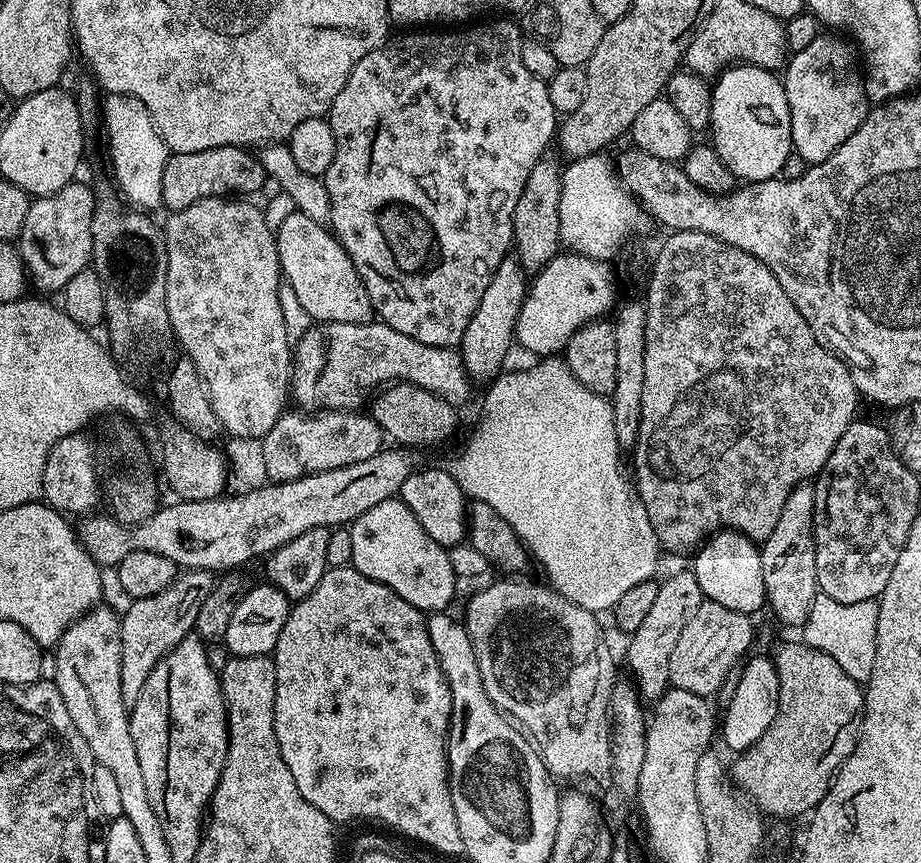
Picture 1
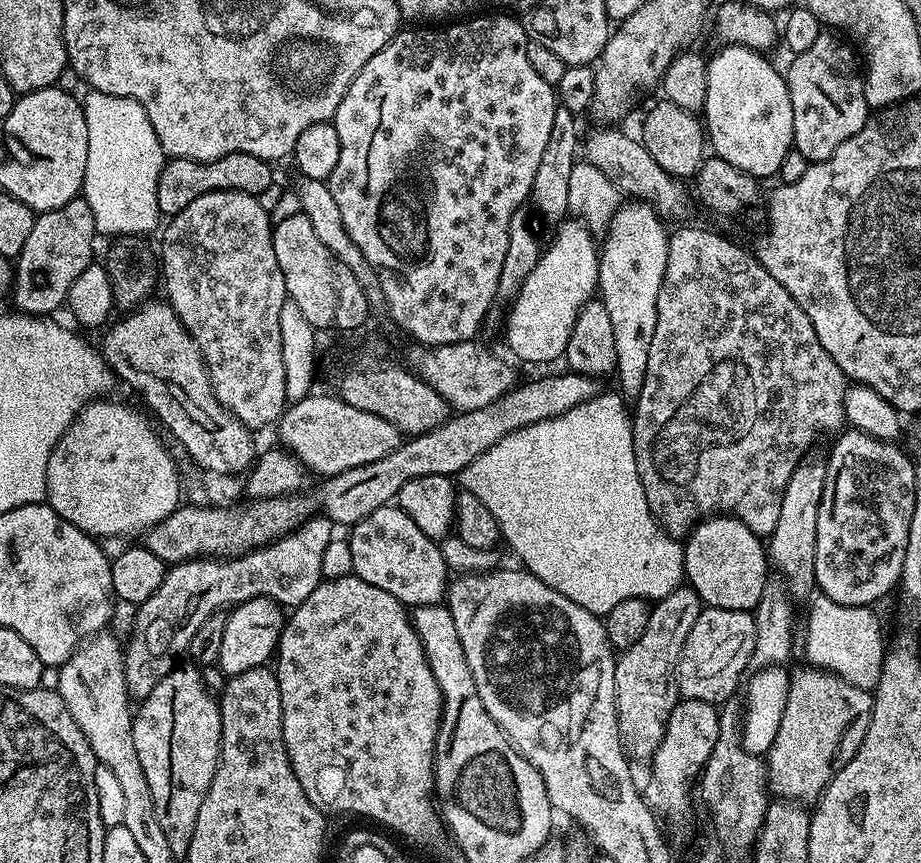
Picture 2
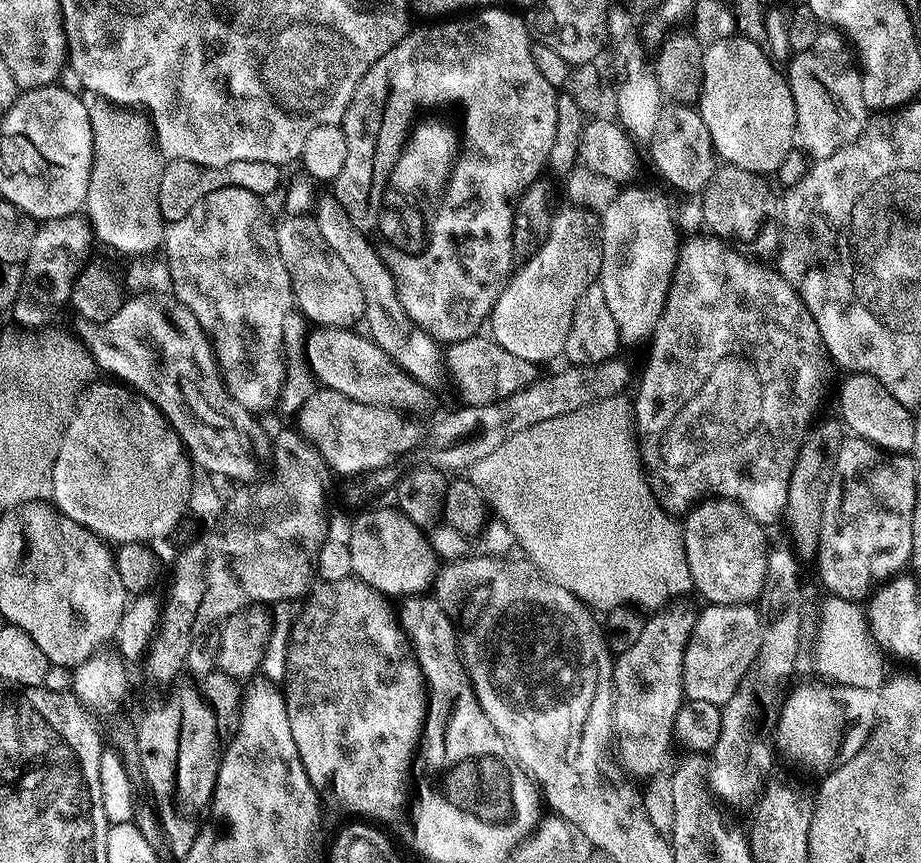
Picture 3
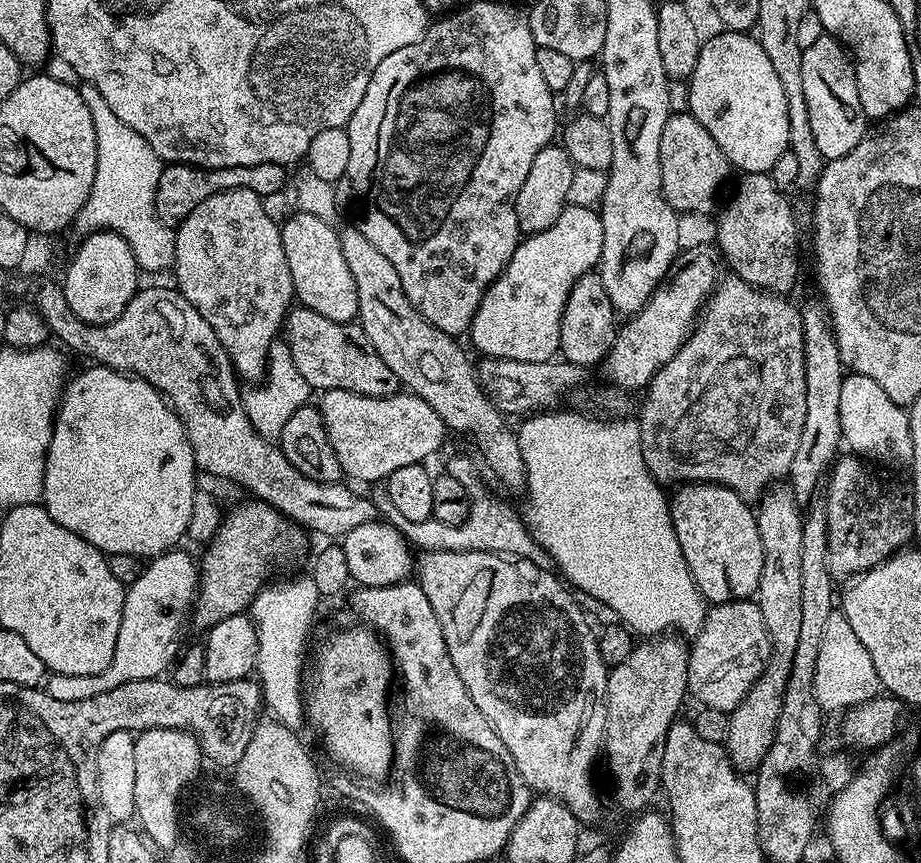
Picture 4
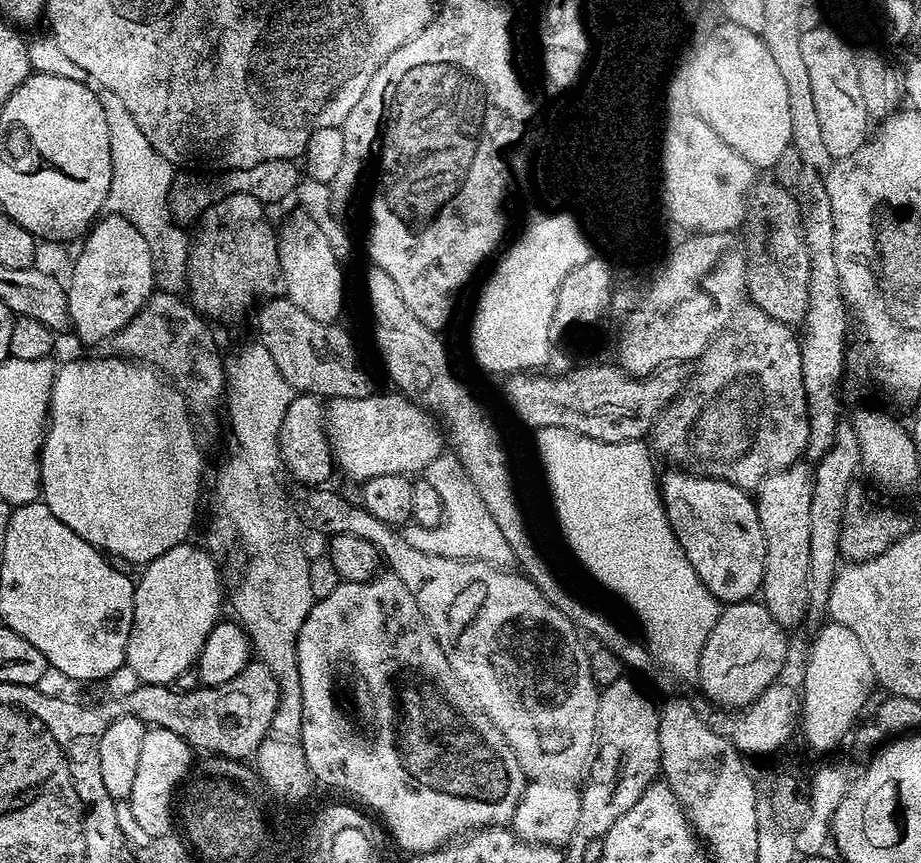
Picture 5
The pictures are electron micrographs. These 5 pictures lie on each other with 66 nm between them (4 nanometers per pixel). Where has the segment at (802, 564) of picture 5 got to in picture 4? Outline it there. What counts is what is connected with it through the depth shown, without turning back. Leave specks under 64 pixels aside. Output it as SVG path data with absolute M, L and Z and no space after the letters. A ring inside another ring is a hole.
M782 486L769 487L755 509L758 534L762 534L764 565L762 566L762 578L760 584L756 587L754 600L762 610L762 622L766 622L766 630L772 643L772 657L768 659L764 673L754 682L754 686L748 691L744 701L727 717L726 747L728 757L740 770L759 768L764 761L764 755L770 750L772 739L776 736L776 723L780 717L784 691L792 673L794 650L798 650L798 638L802 634L802 526L804 525L804 516L802 515L801 505L796 503L796 495L792 492L791 487L778 487Z

